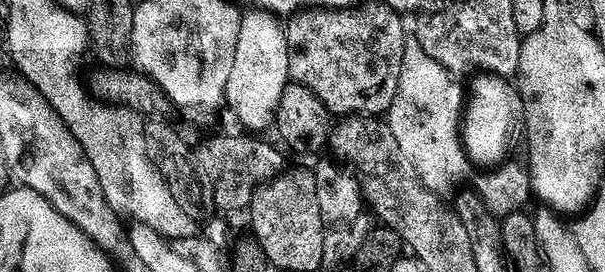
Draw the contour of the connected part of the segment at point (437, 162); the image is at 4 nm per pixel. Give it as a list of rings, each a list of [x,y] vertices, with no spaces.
[[[417,39],[406,41],[401,57],[396,95],[384,115],[384,121],[417,178],[429,191],[446,200],[472,176],[471,159],[461,140],[460,123],[464,106],[464,86],[455,75],[420,48]]]

